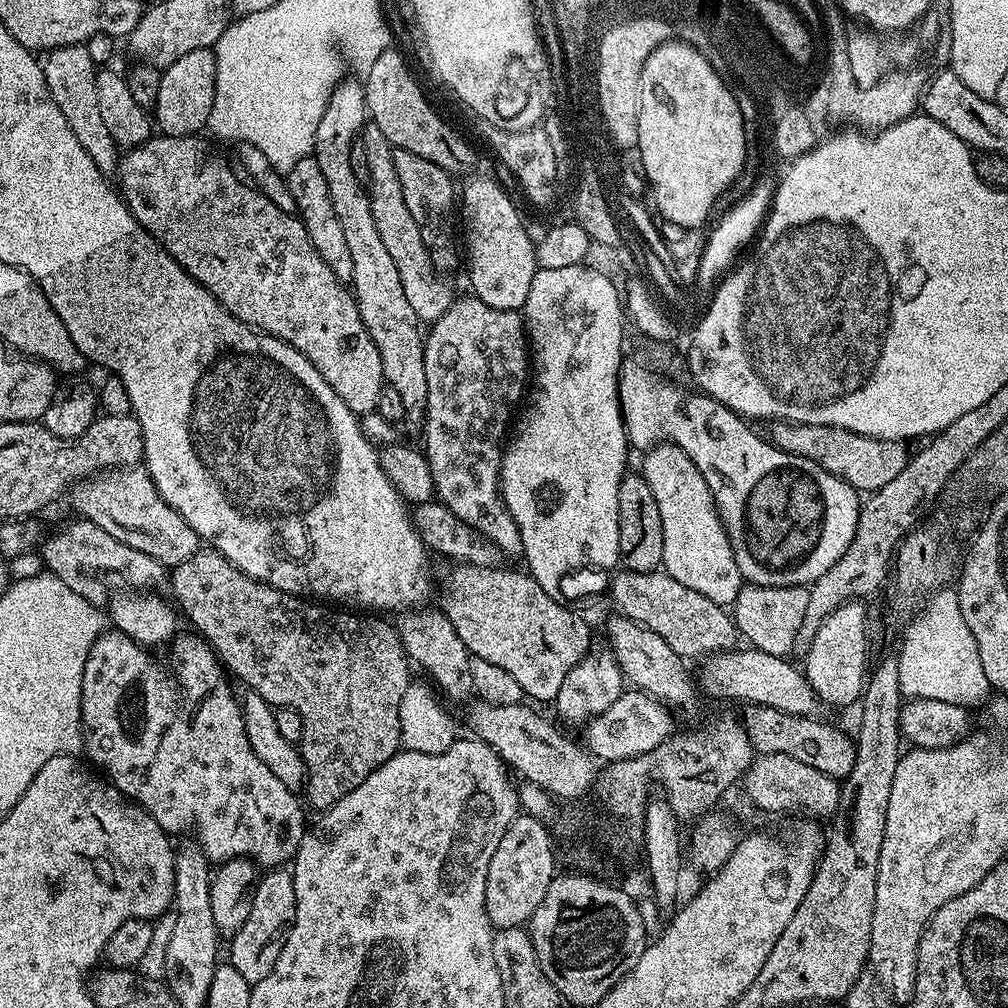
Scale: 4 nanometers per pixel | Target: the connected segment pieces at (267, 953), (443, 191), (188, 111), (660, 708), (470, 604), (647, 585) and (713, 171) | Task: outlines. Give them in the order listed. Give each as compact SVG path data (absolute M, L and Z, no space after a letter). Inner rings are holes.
M268 870L260 877L254 890L254 906L250 906L250 914L246 922L242 922L242 930L238 930L230 938L232 949L227 959L246 978L248 984L257 984L274 970L274 962L278 962L278 954L282 954L282 946L290 934L293 922L296 921L296 895L294 894L294 878L288 870Z
M393 148L392 157L394 158L394 171L398 173L398 183L402 185L402 198L406 201L407 208L418 222L418 231L422 233L422 242L426 242L426 250L430 254L430 262L435 266L437 272L449 274L456 268L456 263L461 263L462 252L456 249L458 244L458 188L452 185L453 177L442 166L434 166L426 158L418 158L410 150Z
M212 48L192 50L178 58L160 75L158 98L152 108L155 125L165 136L195 135L208 125L213 112L214 90L217 82L216 53Z
M625 690L618 698L618 702L614 702L614 706L610 706L610 710L587 721L587 751L600 762L625 760L646 754L650 750L654 750L654 746L658 746L673 735L674 727L672 728L671 714L673 715L665 705L661 704L659 700L655 700L654 697L648 696L644 692Z
M461 562L451 567L438 580L438 592L444 595L439 607L458 630L458 638L462 638L469 654L502 666L522 686L525 697L555 701L566 674L593 647L591 626L578 613L571 612L567 603L546 594L527 571Z
M662 570L617 571L611 577L608 592L609 595L612 594L612 600L617 607L615 609L621 615L654 630L660 638L665 639L666 644L676 654L685 660L707 658L715 656L717 652L727 652L737 647L738 633L733 617L723 607L716 605L698 591L683 586L677 579L670 578Z
M669 40L650 54L642 66L639 84L638 112L644 115L644 126L640 133L643 156L640 168L652 200L667 223L689 226L700 224L712 212L716 199L729 191L740 179L747 158L750 137L744 133L742 112L734 94L724 80L713 69L710 62L697 48L683 40Z

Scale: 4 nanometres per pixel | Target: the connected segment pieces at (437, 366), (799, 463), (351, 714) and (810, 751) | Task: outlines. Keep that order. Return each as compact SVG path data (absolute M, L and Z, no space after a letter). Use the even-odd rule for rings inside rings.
M467 295L462 297L461 300L460 297L453 299L450 310L446 310L446 314L442 314L442 318L431 321L429 328L432 329L427 329L424 338L428 414L424 418L424 431L422 433L424 444L422 443L422 451L428 457L428 465L434 478L435 499L439 500L441 504L445 504L454 514L458 514L458 518L462 518L462 522L466 522L466 526L474 529L479 536L484 536L490 542L494 542L494 546L498 546L498 550L505 557L516 556L516 558L520 558L524 555L524 551L522 550L522 534L518 530L518 522L514 522L510 510L504 504L504 499L500 497L500 457L502 455L502 445L506 440L506 433L509 431L510 425L514 420L514 413L526 396L526 385L530 380L530 345L524 327L524 318L519 311L494 310L494 306L486 306L486 302L479 300L476 295Z
M629 359L620 367L620 406L629 445L633 449L647 450L654 442L667 438L685 452L694 466L698 466L729 536L738 570L747 583L803 588L822 578L822 574L846 554L850 542L854 542L862 507L861 493L842 478L818 466L818 462L790 454L776 447L771 439L764 437L763 440L749 421L730 411L713 396L687 392L676 385L679 383L665 382L653 375L647 363L644 364Z
M201 550L194 553L190 558L186 558L186 562L182 562L176 568L171 569L170 584L171 580L172 592L176 595L177 600L175 600L175 603L178 605L183 619L185 616L185 618L197 628L193 629L195 629L203 639L208 641L208 644L212 647L212 651L219 656L225 669L227 669L235 679L237 676L238 679L245 680L245 682L248 683L247 687L251 689L251 691L258 693L266 703L272 705L273 709L293 708L294 710L298 710L298 714L302 714L304 736L300 739L298 747L300 757L304 760L304 767L306 769L306 793L308 792L308 800L316 807L316 810L327 810L331 808L332 805L335 804L337 800L342 799L347 792L354 790L354 786L361 784L373 770L385 764L391 756L401 751L402 745L400 742L398 706L402 702L402 694L406 694L406 686L410 682L410 676L408 676L410 661L408 655L404 653L404 647L400 645L399 631L397 631L393 625L391 628L391 626L384 621L387 619L377 618L372 614L357 614L352 610L336 610L340 612L331 612L331 610L328 609L331 607L325 606L323 603L313 602L308 598L291 596L289 592L283 592L274 586L262 583L260 580L250 578L245 572L235 568L221 552L215 550Z
M744 704L742 710L742 723L752 743L753 753L761 756L790 754L790 758L798 758L798 762L806 762L806 766L814 766L814 770L822 770L822 774L839 781L854 770L856 742L849 733L847 736L840 729L823 724L812 716L791 716L761 704Z

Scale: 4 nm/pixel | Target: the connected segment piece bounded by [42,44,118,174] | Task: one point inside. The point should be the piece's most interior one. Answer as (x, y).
(70, 73)

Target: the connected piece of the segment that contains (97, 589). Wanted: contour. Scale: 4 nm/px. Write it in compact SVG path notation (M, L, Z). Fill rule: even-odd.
M76 518L73 521L73 524L66 525L61 532L54 533L52 537L49 535L43 541L42 555L44 568L52 575L62 578L62 582L66 582L66 586L70 586L70 590L74 590L74 594L82 594L82 598L86 598L94 605L103 605L105 603L104 572L117 572L128 583L125 585L136 590L152 590L157 587L155 584L160 584L163 580L165 583L166 569L159 560L150 558L150 554L142 554L142 550L134 550L130 546L126 546L126 542L118 542L118 538L106 534L106 530L102 530L102 526L98 526L94 522L83 518Z

